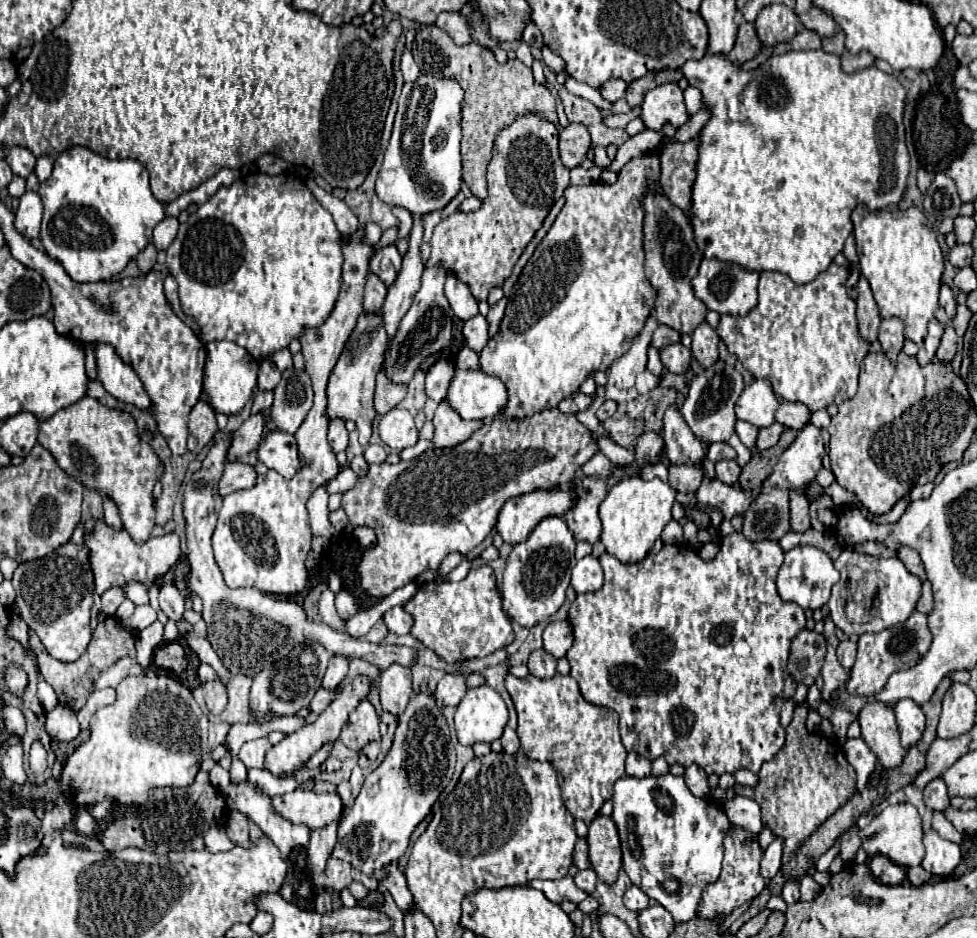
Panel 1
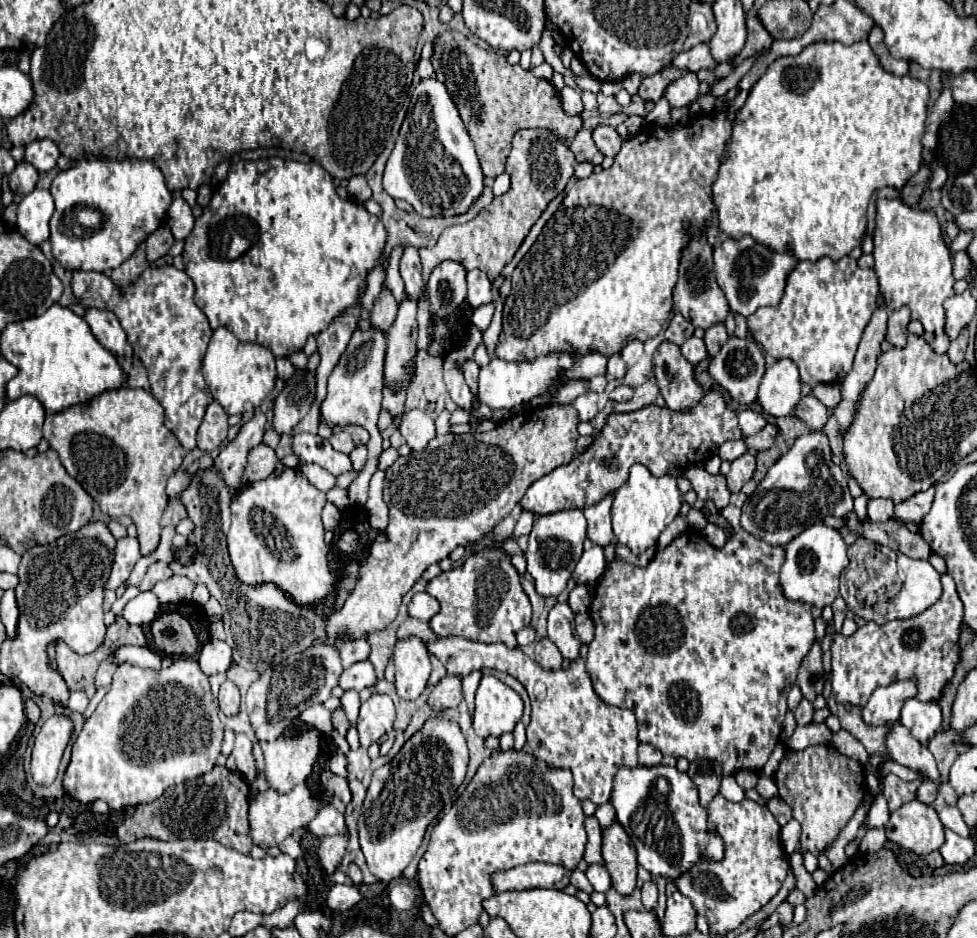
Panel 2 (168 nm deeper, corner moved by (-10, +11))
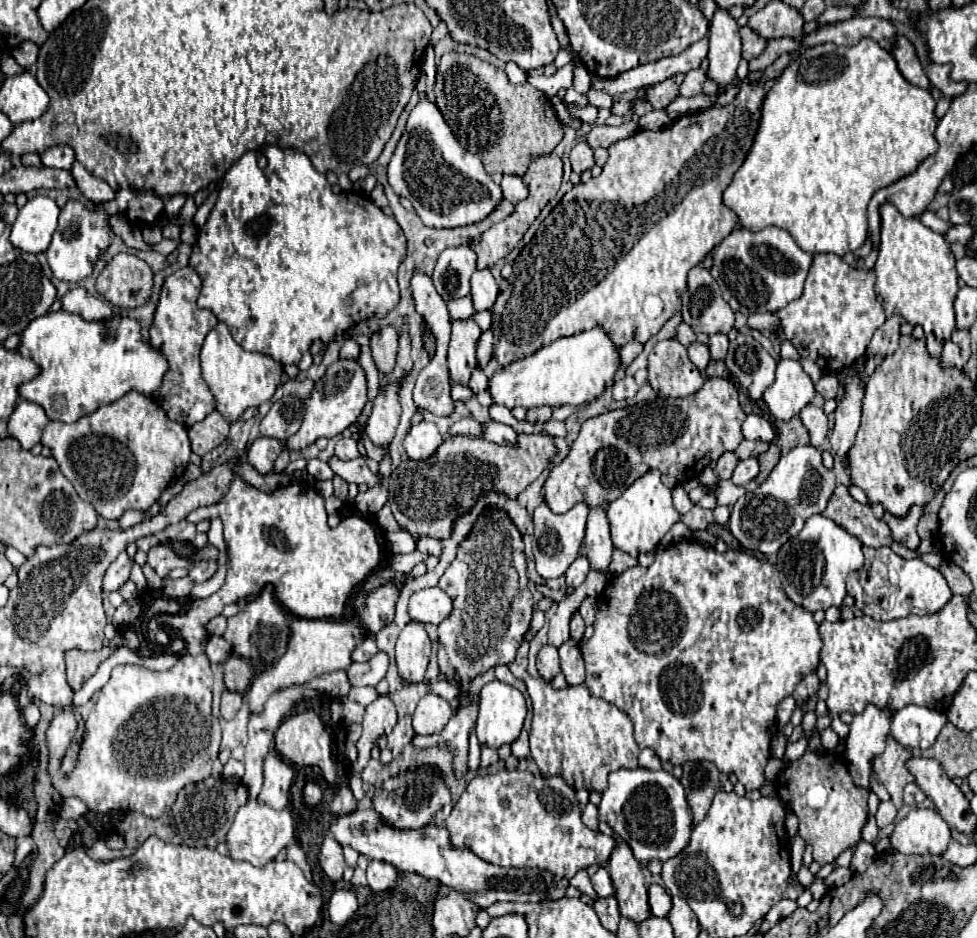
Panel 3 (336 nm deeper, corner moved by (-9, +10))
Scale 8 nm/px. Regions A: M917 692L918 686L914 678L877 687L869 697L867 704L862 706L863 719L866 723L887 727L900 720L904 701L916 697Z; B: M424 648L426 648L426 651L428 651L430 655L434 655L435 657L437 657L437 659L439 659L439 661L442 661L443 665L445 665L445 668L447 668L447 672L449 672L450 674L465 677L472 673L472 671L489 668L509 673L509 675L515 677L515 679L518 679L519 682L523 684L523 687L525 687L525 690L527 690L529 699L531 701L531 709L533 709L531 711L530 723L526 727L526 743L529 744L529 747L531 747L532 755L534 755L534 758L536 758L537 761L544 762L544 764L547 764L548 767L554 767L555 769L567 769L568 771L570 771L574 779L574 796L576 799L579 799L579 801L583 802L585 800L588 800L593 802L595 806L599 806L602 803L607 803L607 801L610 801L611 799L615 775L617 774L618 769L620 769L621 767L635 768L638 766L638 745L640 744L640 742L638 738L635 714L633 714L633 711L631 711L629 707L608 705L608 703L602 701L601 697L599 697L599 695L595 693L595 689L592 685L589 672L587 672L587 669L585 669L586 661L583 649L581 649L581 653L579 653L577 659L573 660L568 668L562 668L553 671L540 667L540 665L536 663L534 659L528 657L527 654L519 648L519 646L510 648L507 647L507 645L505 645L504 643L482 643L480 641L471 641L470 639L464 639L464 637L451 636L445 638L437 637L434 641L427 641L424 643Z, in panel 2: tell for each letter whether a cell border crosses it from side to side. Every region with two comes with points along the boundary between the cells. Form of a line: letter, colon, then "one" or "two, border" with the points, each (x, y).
A: one
B: one

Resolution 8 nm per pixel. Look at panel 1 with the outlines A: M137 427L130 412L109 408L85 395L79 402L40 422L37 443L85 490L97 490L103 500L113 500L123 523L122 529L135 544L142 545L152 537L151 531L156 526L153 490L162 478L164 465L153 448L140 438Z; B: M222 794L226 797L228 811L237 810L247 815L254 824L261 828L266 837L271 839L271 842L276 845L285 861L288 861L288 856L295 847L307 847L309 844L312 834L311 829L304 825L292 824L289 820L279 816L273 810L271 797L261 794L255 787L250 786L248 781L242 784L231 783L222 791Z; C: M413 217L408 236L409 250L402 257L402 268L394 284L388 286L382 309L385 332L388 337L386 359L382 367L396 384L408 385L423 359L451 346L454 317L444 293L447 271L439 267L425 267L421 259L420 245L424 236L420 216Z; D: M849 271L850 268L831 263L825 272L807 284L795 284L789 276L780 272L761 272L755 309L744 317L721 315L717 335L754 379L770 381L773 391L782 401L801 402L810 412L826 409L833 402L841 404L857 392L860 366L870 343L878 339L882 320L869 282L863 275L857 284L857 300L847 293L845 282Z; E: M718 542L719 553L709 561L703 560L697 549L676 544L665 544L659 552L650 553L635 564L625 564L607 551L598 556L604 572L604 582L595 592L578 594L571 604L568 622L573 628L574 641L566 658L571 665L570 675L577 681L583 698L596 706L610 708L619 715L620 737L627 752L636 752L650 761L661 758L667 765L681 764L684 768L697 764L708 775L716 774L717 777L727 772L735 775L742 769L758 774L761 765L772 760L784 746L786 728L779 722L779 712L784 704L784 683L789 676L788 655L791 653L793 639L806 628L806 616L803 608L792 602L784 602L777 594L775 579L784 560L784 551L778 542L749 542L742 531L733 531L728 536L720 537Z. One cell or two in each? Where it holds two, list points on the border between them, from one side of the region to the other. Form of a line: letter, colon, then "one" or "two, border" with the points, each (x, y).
A: one
B: one
C: two, border (426, 267), (421, 274), (420, 286), (398, 323), (397, 331), (387, 350)
D: two, border (856, 301), (855, 317), (858, 333), (869, 343)
E: one

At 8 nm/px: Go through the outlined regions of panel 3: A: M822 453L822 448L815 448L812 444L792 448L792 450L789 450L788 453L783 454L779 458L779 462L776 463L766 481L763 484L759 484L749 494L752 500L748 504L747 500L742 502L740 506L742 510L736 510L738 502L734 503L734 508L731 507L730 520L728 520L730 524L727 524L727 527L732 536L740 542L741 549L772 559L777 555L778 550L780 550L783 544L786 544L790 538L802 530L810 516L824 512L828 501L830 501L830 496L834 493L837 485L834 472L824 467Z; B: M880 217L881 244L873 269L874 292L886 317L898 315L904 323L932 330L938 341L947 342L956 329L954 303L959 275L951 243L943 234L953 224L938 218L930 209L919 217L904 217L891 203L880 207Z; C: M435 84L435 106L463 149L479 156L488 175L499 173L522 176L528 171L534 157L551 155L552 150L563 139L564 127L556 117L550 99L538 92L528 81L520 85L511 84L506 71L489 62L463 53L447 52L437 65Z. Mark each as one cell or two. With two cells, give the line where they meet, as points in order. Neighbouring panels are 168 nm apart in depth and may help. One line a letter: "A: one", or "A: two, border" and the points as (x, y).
A: one
B: two, border (919, 217), (927, 227), (938, 231), (942, 235)
C: one

